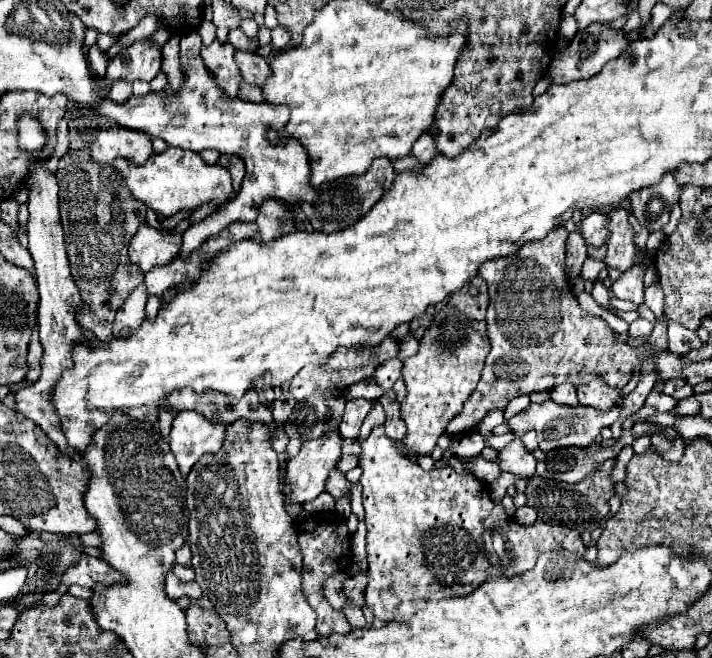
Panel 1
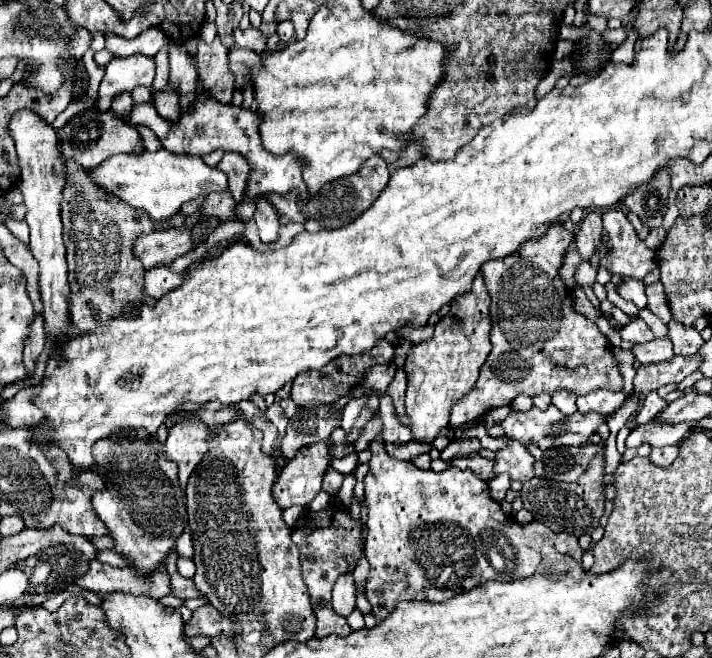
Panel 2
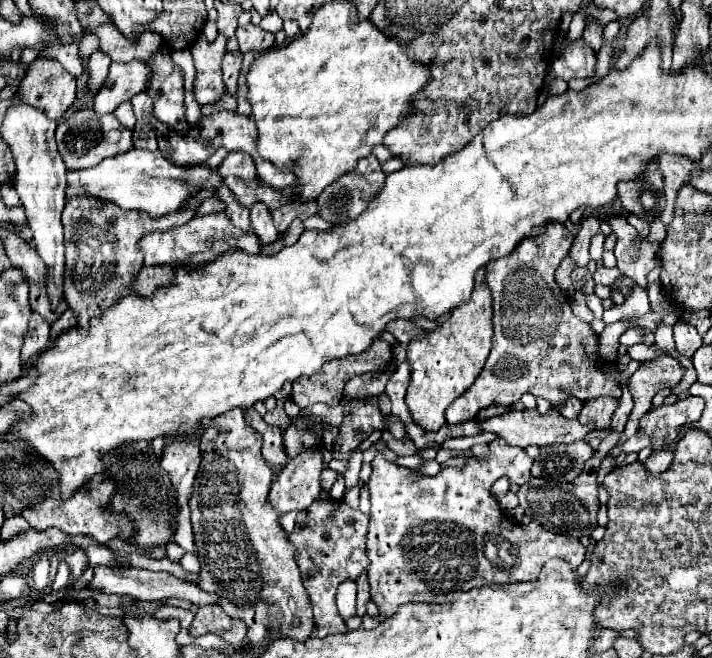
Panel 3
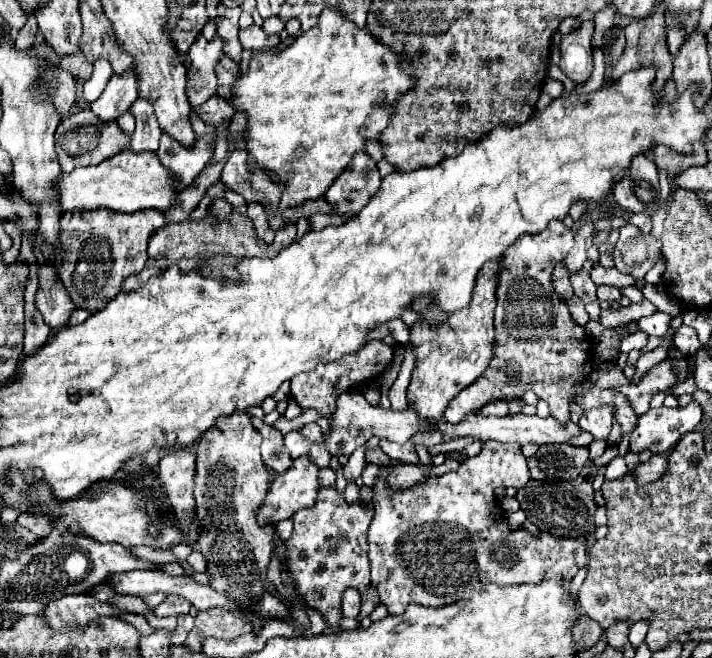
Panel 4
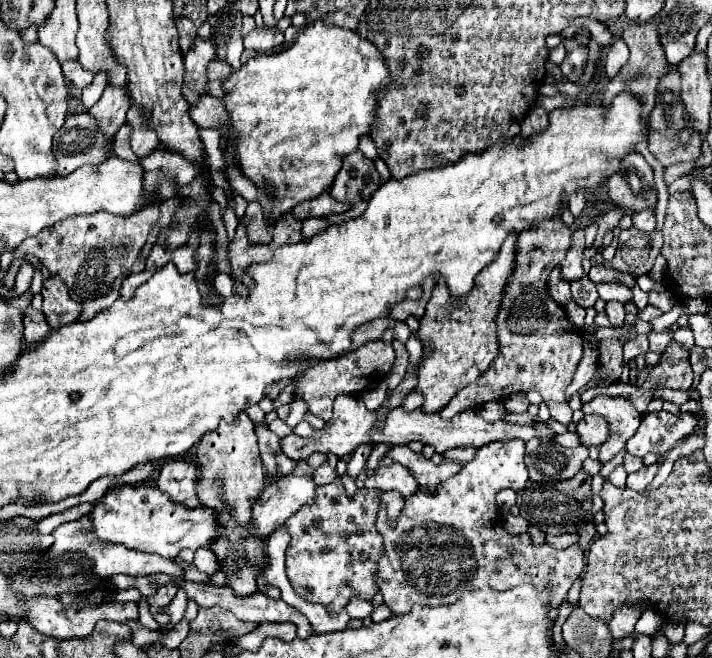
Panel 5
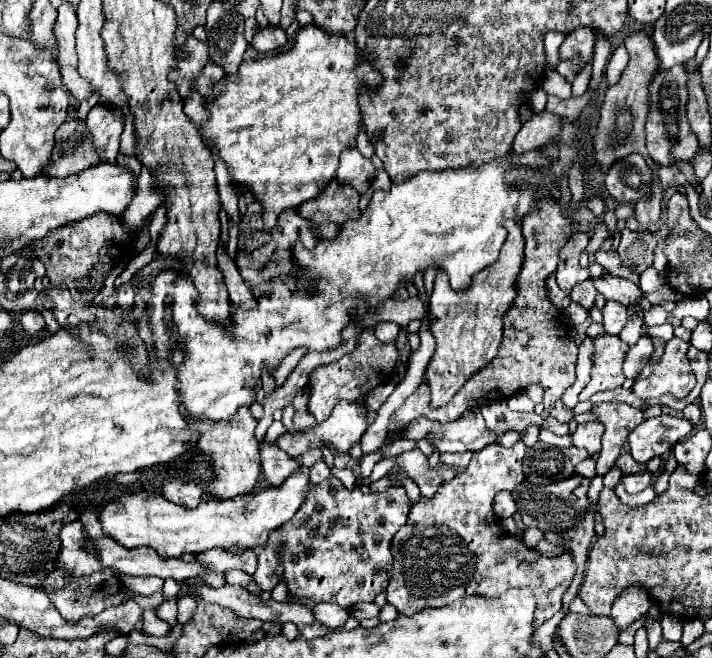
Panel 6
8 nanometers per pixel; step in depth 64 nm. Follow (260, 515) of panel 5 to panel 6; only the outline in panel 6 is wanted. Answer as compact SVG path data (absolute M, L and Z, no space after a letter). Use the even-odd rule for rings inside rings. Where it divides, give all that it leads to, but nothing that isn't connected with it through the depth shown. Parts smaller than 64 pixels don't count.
M302 466L300 472L292 474L280 488L266 488L262 492L236 496L232 500L212 498L208 502L200 502L200 506L194 510L172 504L160 494L144 496L144 490L140 490L122 494L118 500L108 502L100 510L100 524L108 536L116 538L116 542L124 544L126 548L146 546L160 552L160 556L178 558L186 552L200 554L212 548L246 550L264 546L268 534L296 514L296 510L304 502L304 492L308 492L306 466Z

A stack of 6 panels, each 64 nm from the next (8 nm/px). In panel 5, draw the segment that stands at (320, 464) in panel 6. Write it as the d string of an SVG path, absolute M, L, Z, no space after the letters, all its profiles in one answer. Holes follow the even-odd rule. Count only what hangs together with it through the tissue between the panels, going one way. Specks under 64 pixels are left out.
M324 462L322 466L318 466L318 468L314 470L314 482L316 482L318 486L322 486L322 484L330 484L334 478L336 478L336 470L330 468L328 462Z

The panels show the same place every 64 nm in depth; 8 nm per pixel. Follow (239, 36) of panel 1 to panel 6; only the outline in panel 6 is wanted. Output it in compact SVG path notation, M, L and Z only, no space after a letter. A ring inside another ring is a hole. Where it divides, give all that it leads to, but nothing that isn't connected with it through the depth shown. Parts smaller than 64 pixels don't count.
M268 26L264 30L258 32L258 36L254 38L252 46L260 52L260 54L272 54L274 50L282 48L286 44L286 30L280 26Z

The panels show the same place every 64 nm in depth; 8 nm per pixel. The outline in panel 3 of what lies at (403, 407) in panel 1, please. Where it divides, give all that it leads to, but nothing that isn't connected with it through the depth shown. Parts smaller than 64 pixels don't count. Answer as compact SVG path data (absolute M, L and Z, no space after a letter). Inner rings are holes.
M481 267L475 276L475 288L472 292L472 300L456 310L450 312L450 318L442 324L438 324L432 332L428 332L424 338L416 338L408 344L408 364L412 370L410 386L406 392L406 406L410 408L412 420L422 426L428 432L436 432L440 426L446 424L446 408L460 396L464 390L468 390L478 374L482 372L486 358L490 354L492 346L492 292L485 280L485 267Z

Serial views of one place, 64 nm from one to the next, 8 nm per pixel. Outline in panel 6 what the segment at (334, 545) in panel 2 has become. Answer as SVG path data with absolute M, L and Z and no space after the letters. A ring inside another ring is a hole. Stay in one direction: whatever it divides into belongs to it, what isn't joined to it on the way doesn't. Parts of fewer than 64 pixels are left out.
M334 476L322 481L320 484L309 484L310 494L306 496L304 504L298 508L296 516L288 520L288 524L282 524L272 532L266 546L258 554L258 568L252 576L254 582L270 592L280 580L286 582L288 590L298 598L314 598L316 602L332 602L342 608L352 608L358 602L374 602L376 594L384 592L388 586L388 566L392 564L392 552L390 542L398 528L406 524L410 514L410 498L404 488L392 486L384 492L362 492L360 488L348 490L340 480ZM278 564L282 564L284 572L282 576L276 574Z

